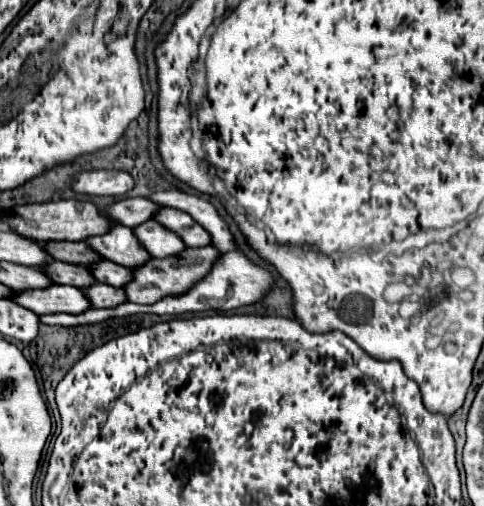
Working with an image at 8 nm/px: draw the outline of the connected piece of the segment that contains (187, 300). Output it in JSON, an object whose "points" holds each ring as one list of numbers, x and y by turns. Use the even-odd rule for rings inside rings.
{"points":[[229,251,223,253,211,273,207,277,203,277,201,281,197,281,189,291,181,293,181,295,167,295,157,303,151,305,137,305,137,303,121,303,113,309,87,309,85,313,79,315,69,315,69,313,53,313,53,315,41,315,39,321,45,325,65,325,65,327,75,327,75,325,91,325,91,323,99,323,111,317,127,317,127,315,135,315,135,313,155,313,155,315,181,315,181,313,199,313,199,311,209,311,209,309,221,309,221,311,229,311,229,309,237,309,241,305,251,305,255,301,259,301,267,289,273,285,273,277,261,267,251,263,243,253,239,251]]}

